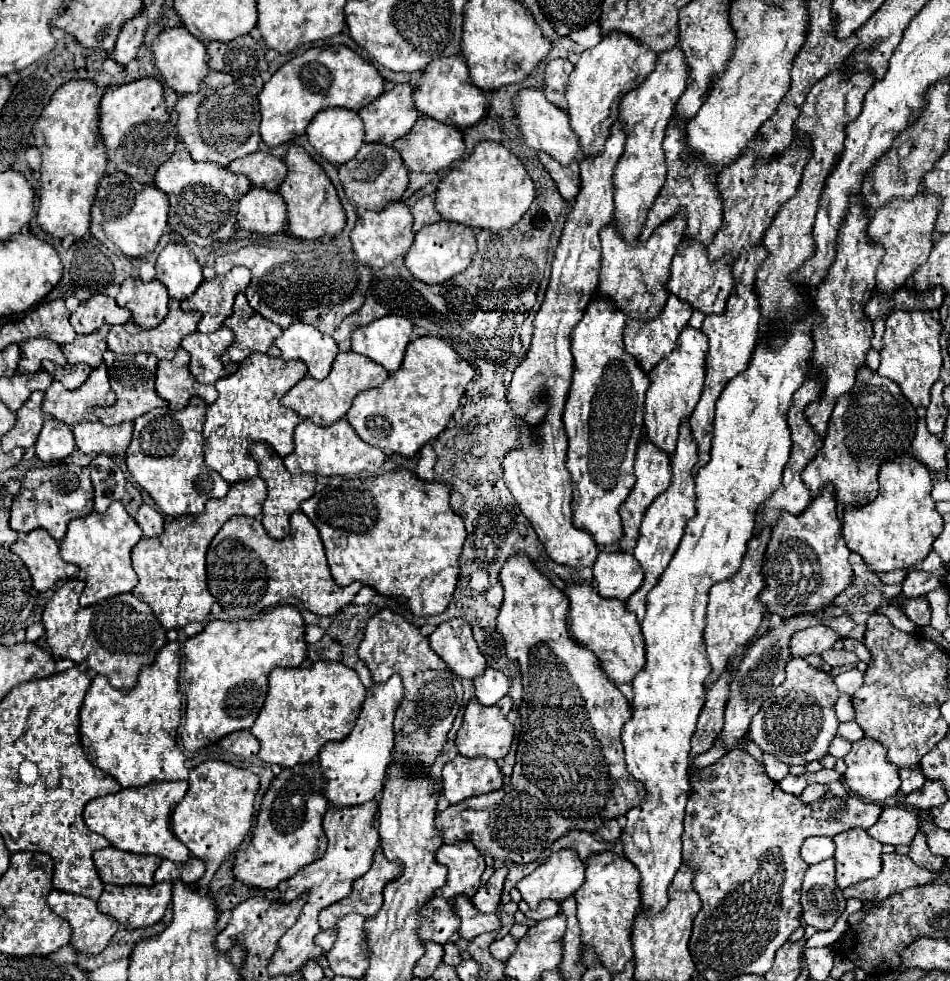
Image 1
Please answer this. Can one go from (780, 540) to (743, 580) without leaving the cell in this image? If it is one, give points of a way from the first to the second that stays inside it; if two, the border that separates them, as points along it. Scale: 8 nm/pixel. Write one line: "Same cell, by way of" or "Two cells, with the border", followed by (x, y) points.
Two cells, with the border (768, 611), (766, 604), (760, 599), (760, 595), (766, 586), (763, 564), (764, 555), (771, 539), (772, 527)

